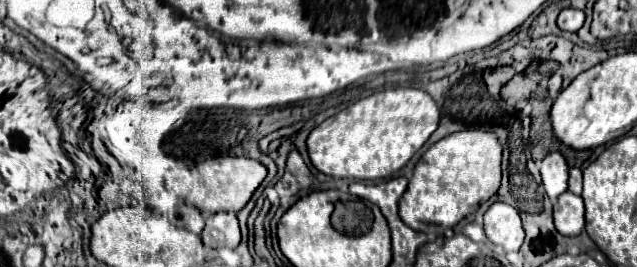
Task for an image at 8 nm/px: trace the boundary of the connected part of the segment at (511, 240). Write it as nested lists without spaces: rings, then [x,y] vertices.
[[[493,203],[485,213],[485,233],[493,245],[505,251],[519,251],[525,239],[519,211],[507,203]]]

